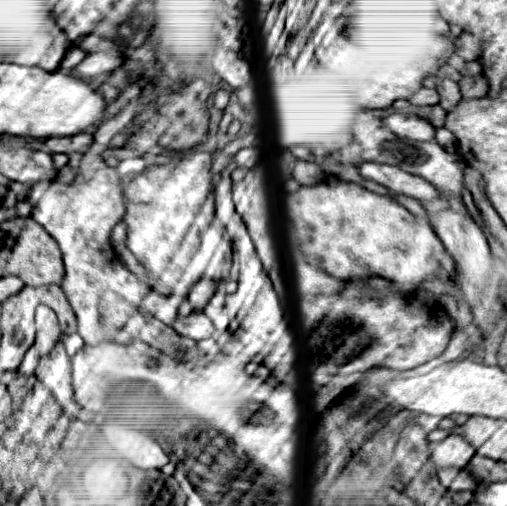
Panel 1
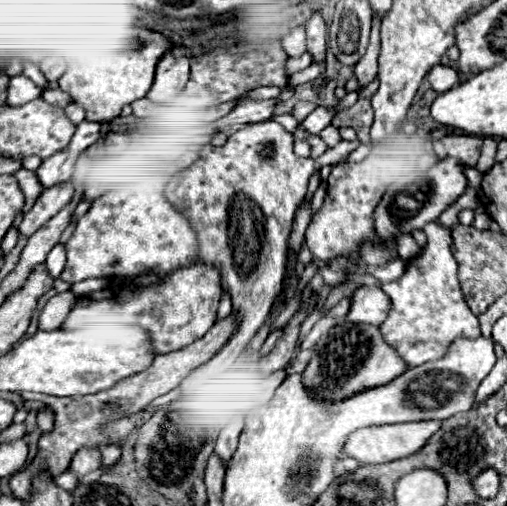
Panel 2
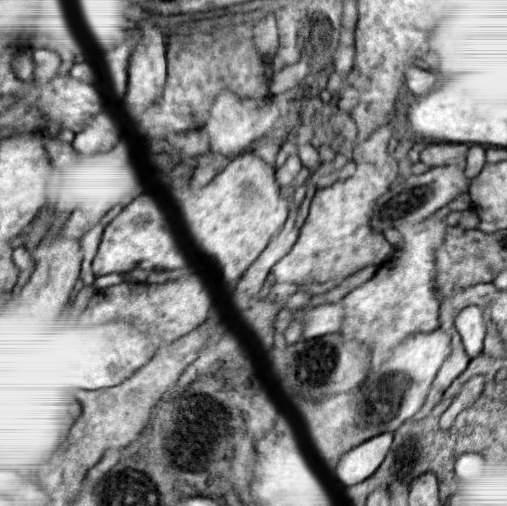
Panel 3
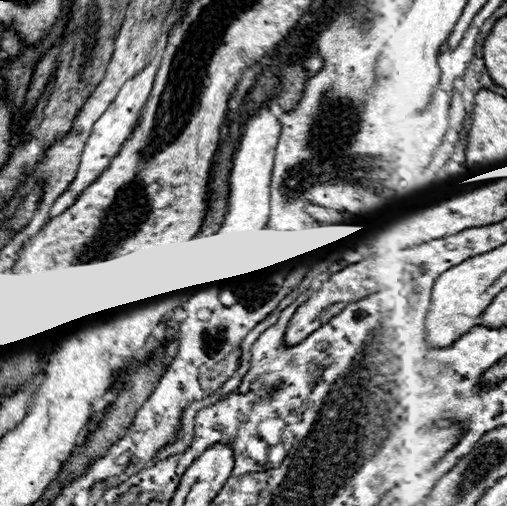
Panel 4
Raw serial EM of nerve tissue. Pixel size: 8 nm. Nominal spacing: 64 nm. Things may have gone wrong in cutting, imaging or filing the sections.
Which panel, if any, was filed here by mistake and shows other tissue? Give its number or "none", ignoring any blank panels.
4

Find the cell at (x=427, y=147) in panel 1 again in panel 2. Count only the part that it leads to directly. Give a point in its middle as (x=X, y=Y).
(x=51, y=199)

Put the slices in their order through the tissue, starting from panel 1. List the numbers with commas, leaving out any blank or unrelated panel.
1, 3, 2

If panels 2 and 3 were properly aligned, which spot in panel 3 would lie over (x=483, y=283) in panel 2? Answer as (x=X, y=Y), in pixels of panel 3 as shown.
(x=456, y=276)

